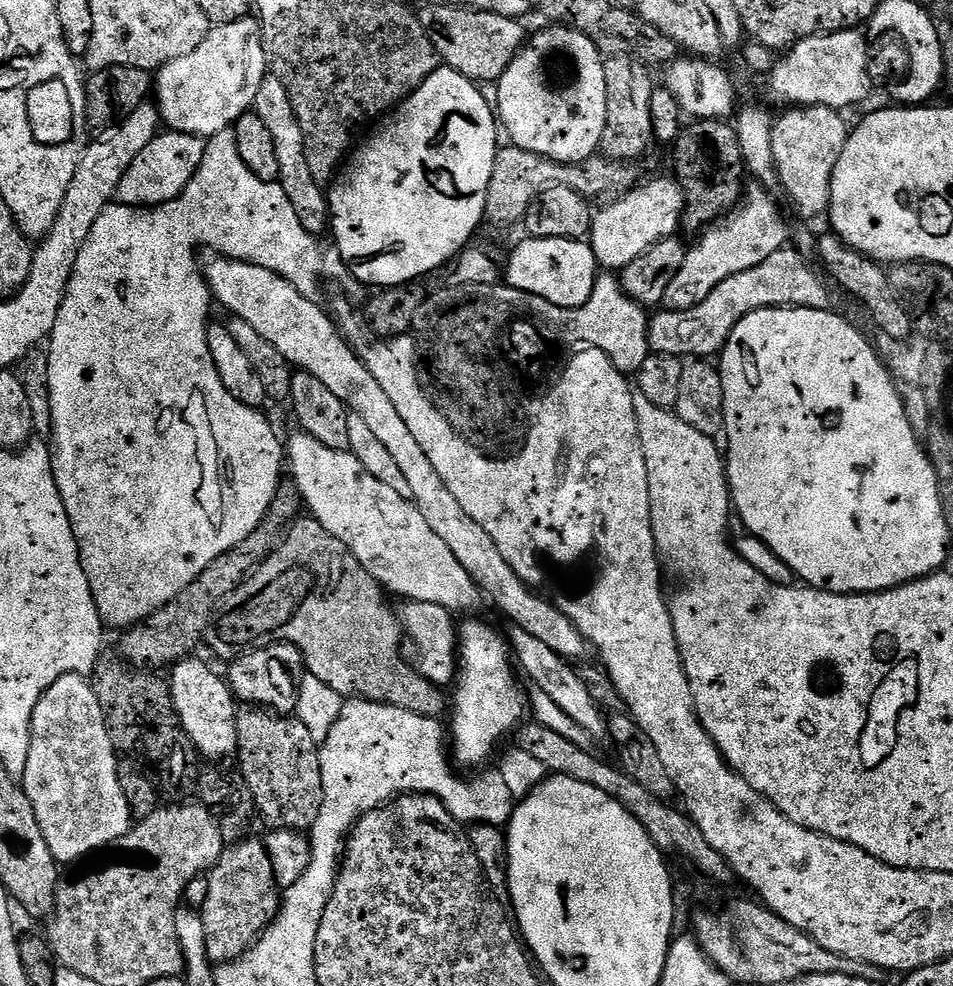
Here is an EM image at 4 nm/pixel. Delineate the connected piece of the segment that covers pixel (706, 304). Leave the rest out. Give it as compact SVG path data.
M785 246L770 254L766 262L723 280L698 306L681 312L657 311L648 321L649 349L662 356L712 358L723 349L734 326L759 308L829 311L833 307L829 281L823 275L820 277L803 259L807 260L795 247Z

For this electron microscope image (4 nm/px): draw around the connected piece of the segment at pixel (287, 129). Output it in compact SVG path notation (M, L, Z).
M265 75L262 86L258 86L254 110L258 114L258 118L262 118L266 130L270 130L270 138L274 138L274 151L278 153L278 174L280 175L278 182L282 186L282 190L286 190L286 198L290 198L290 206L294 206L294 214L298 214L298 222L302 222L302 226L311 236L323 237L323 232L327 233L330 228L328 197L321 184L314 182L314 174L310 174L310 166L306 162L306 146L304 145L302 126L298 126L298 118L294 114L290 94L286 94L286 86L282 86L282 82L278 82L276 76Z

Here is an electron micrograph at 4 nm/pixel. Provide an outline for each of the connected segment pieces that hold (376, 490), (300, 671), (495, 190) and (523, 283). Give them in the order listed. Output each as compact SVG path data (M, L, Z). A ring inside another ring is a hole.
M299 430L293 431L294 434L289 440L286 440L286 464L290 469L292 467L291 483L295 484L296 491L300 494L300 499L310 511L311 519L318 523L330 534L334 534L334 538L338 538L338 542L342 542L350 550L350 554L354 554L354 558L358 558L358 562L362 562L362 566L366 566L366 570L374 577L377 582L384 585L389 593L397 592L400 596L405 596L405 601L411 602L434 602L438 606L442 606L447 612L459 614L459 612L472 612L479 606L482 601L482 593L480 587L474 582L474 578L470 578L470 574L466 574L466 570L462 566L462 562L458 562L458 558L454 558L454 554L450 554L450 546L446 546L446 542L442 542L442 538L438 538L438 534L434 534L434 530L430 530L430 525L426 523L426 518L422 518L422 514L416 509L415 504L411 500L402 498L398 494L394 494L394 490L390 490L390 486L378 482L378 478L374 478L374 474L370 474L366 470L366 466L362 466L362 462L358 462L358 458L354 458L349 451L339 452L338 450L330 450L326 446L322 446L322 442L318 442L318 438L310 438L310 434Z
M271 644L265 648L256 648L252 652L246 652L243 656L231 661L229 672L226 672L228 687L232 689L232 695L244 706L255 706L260 710L271 710L277 714L292 714L296 711L298 694L300 693L300 681L306 675L304 656L293 644Z
M515 146L507 147L501 147L496 153L494 170L486 194L484 214L489 225L519 225L532 203L551 188L569 188L585 200L597 202L596 200L602 199L603 196L619 197L629 187L628 172L624 169L627 167L603 154L591 156L582 164L557 164L555 160L547 160L545 156L539 156L530 150L522 150Z
M524 238L513 252L506 256L508 276L506 283L511 288L546 298L555 306L578 308L592 296L598 275L596 255L591 243L584 240L567 240L566 238Z

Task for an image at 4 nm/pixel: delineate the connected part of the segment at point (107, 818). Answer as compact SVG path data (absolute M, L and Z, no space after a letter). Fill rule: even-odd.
M85 677L58 678L58 682L54 682L54 686L46 690L46 694L42 694L38 706L34 706L30 758L26 758L22 787L30 798L30 806L34 806L34 818L38 818L38 826L42 826L42 838L46 838L50 854L61 865L68 864L87 852L99 853L106 845L122 838L122 834L126 834L132 827L134 817L126 794L122 794L118 753L110 742L102 706L98 706L98 698Z

